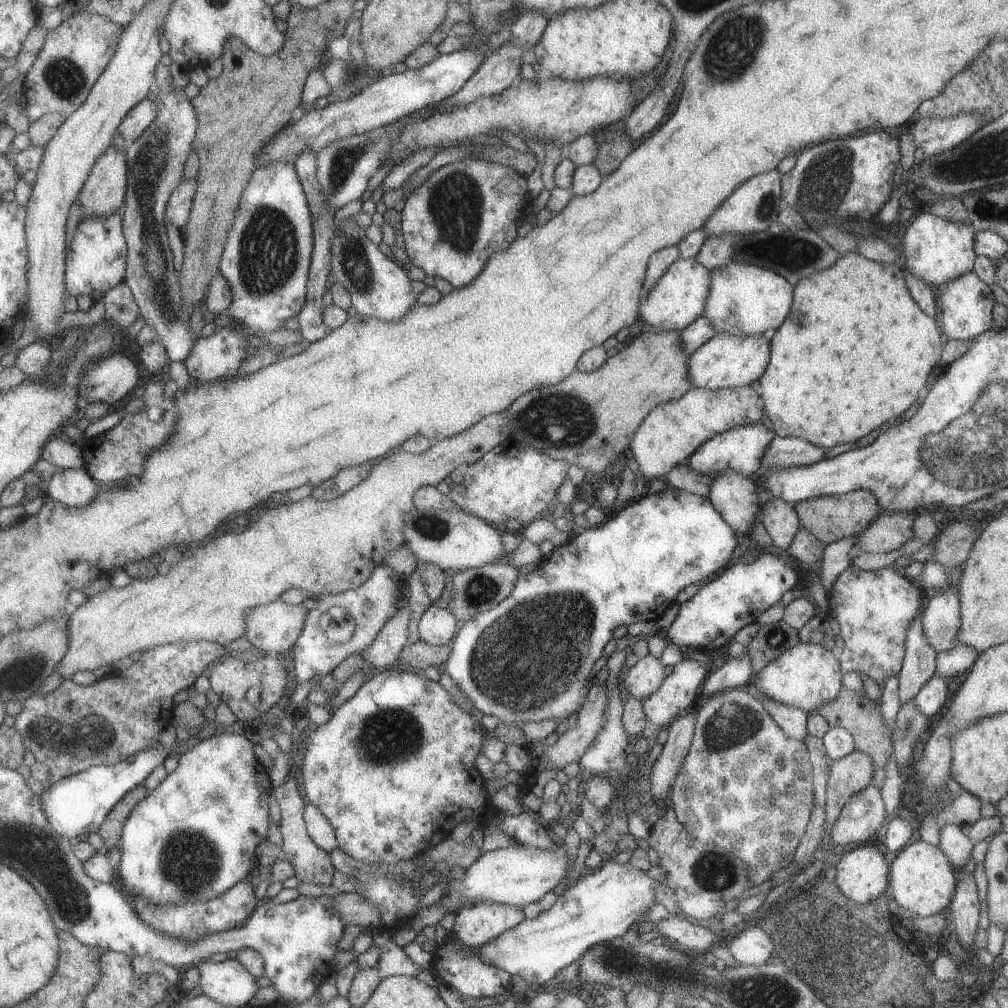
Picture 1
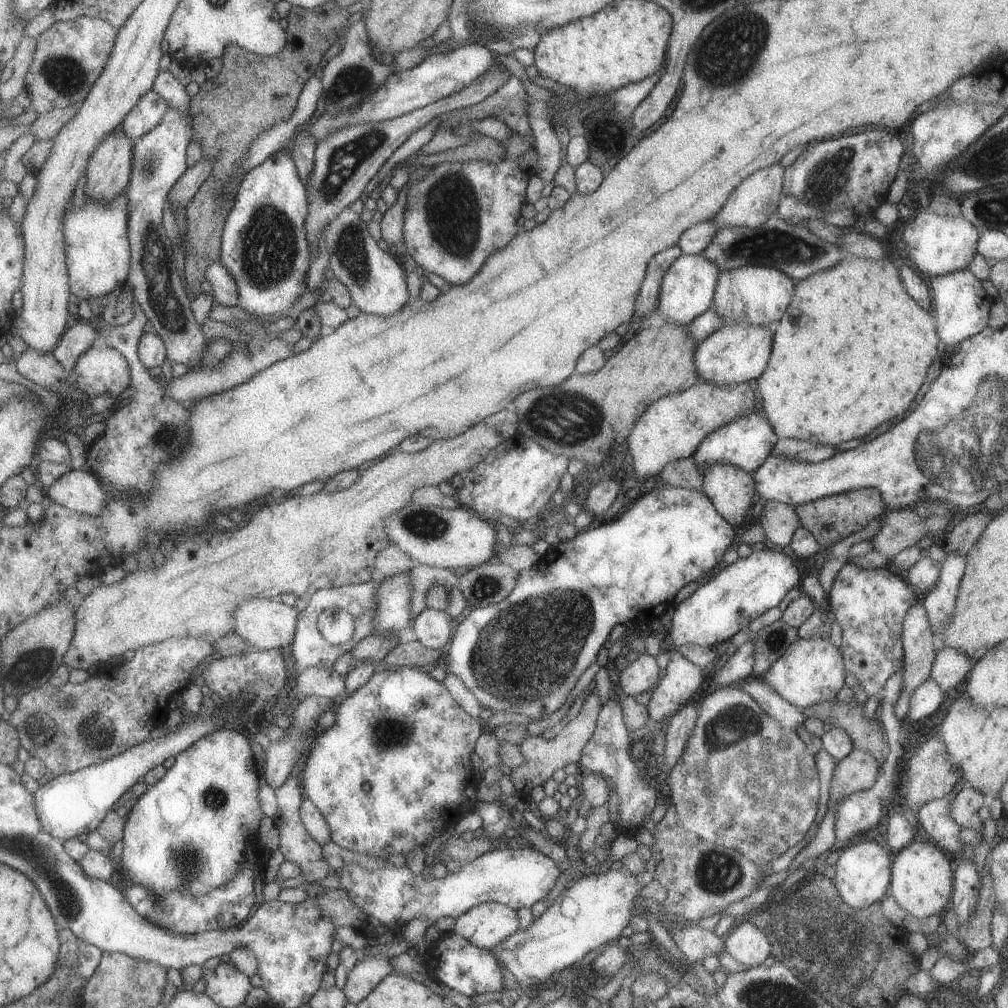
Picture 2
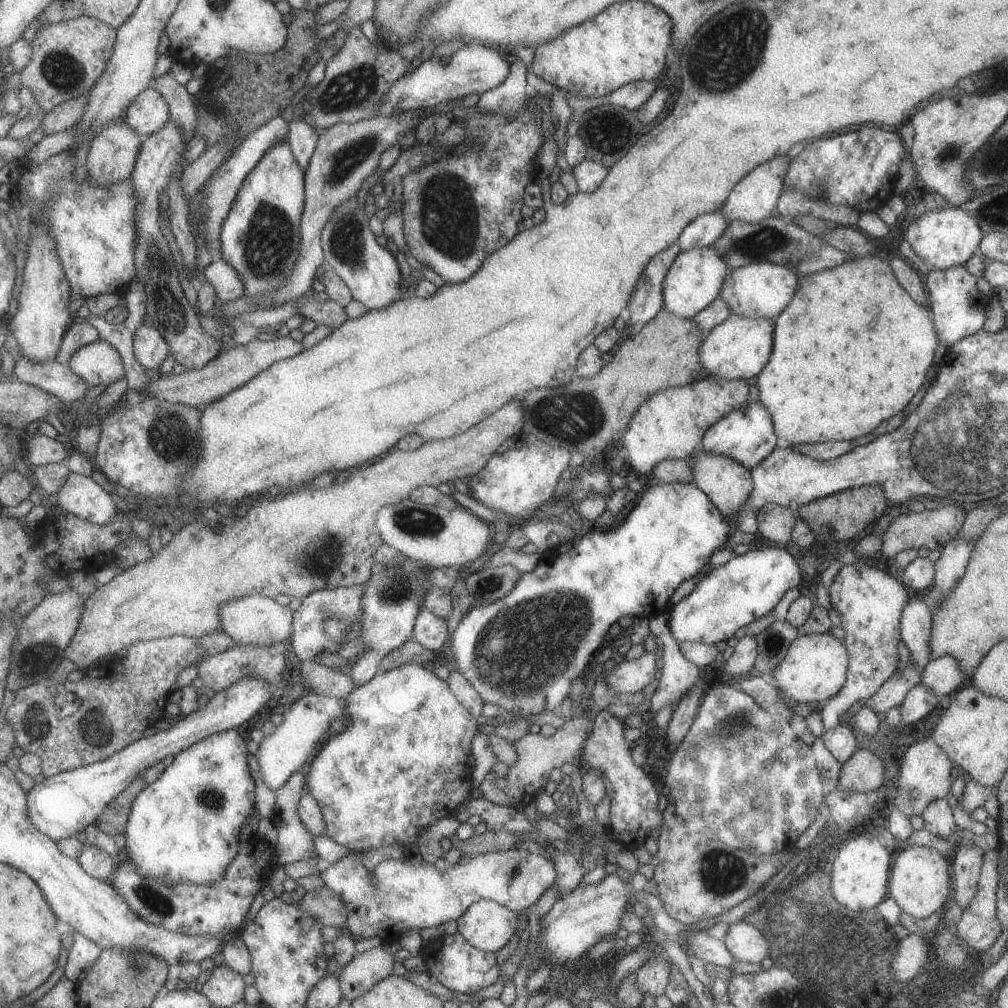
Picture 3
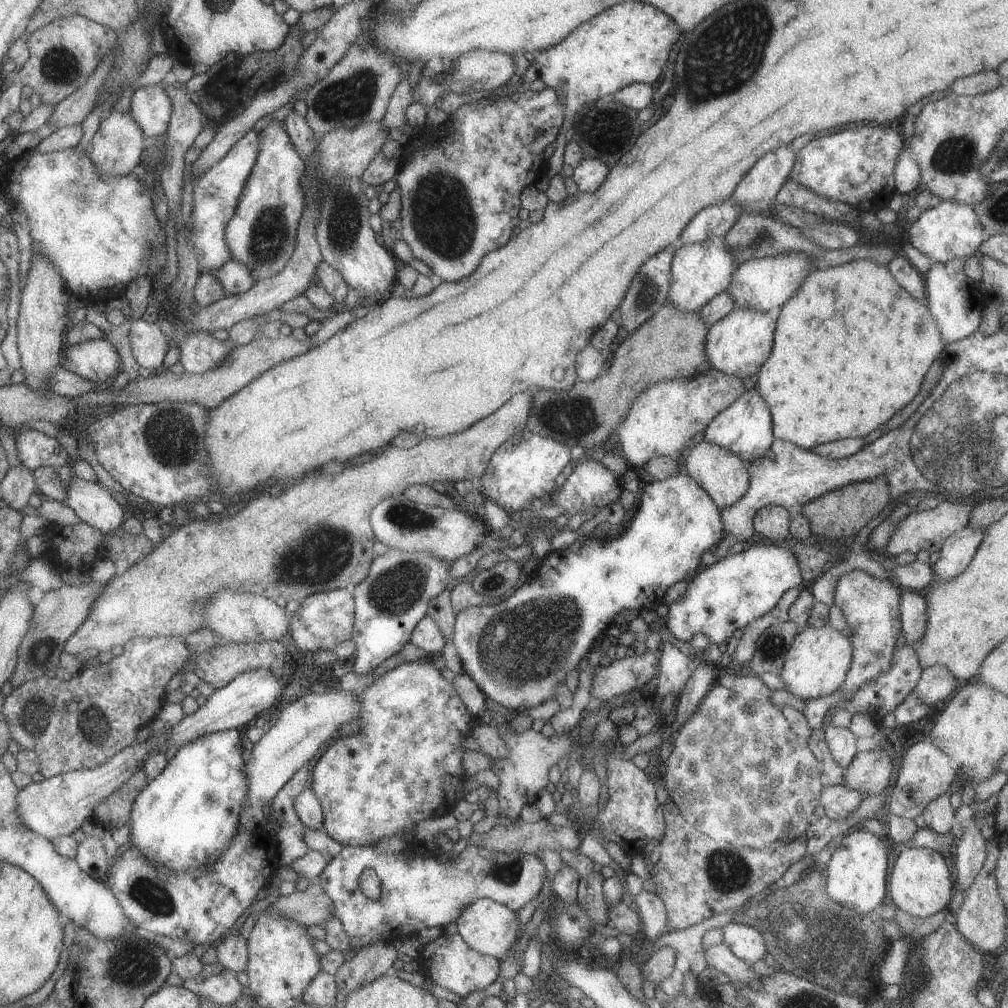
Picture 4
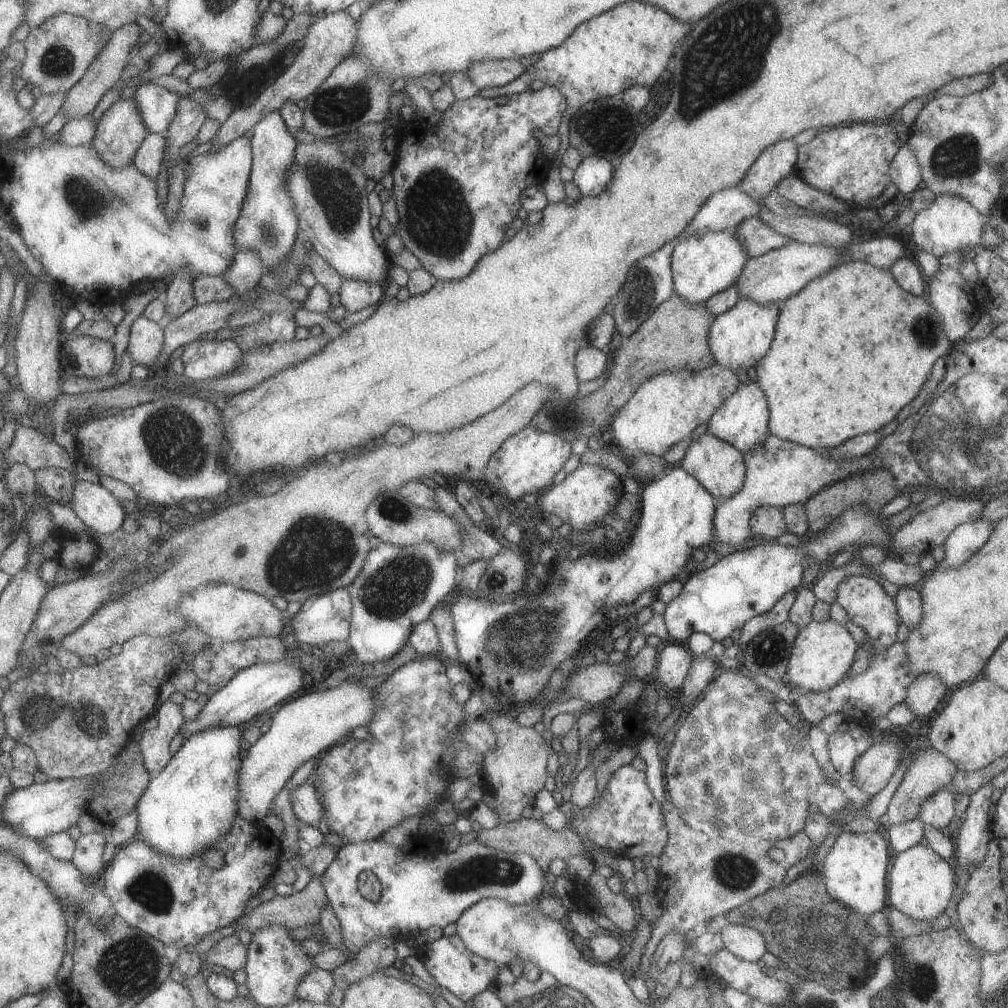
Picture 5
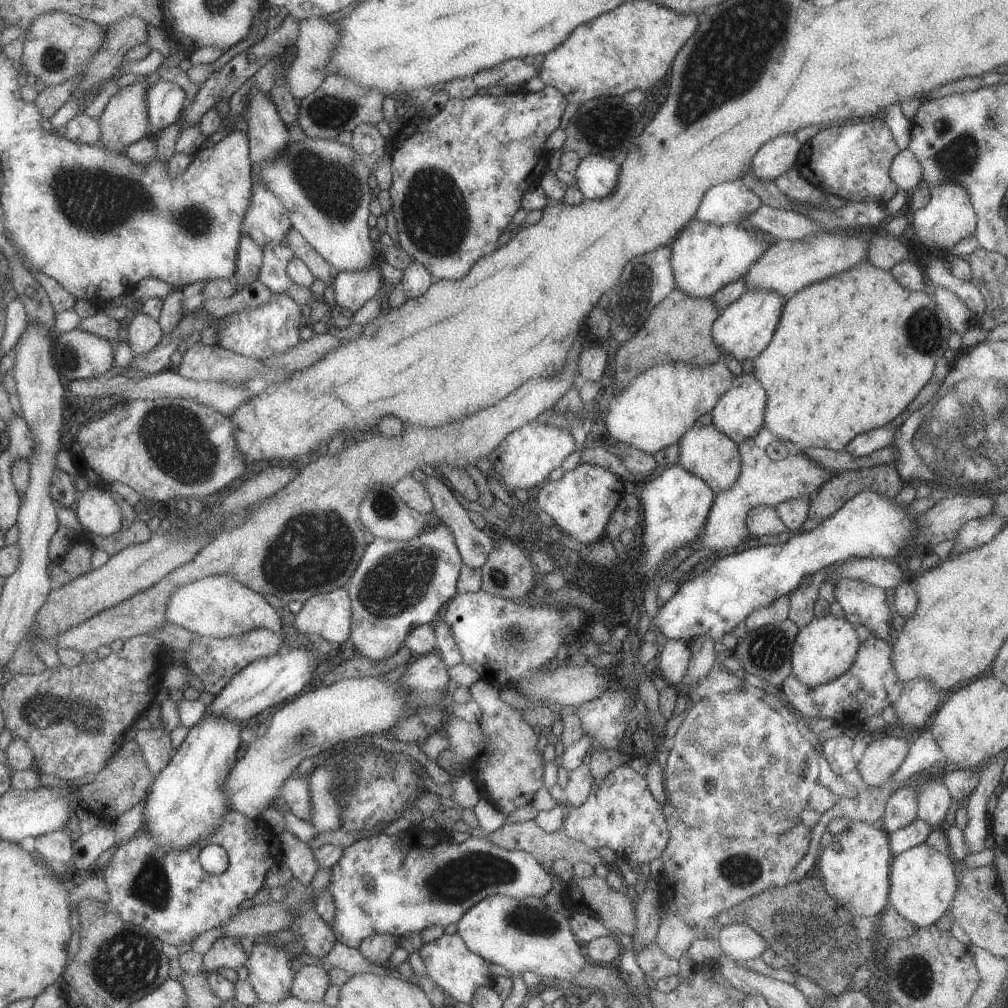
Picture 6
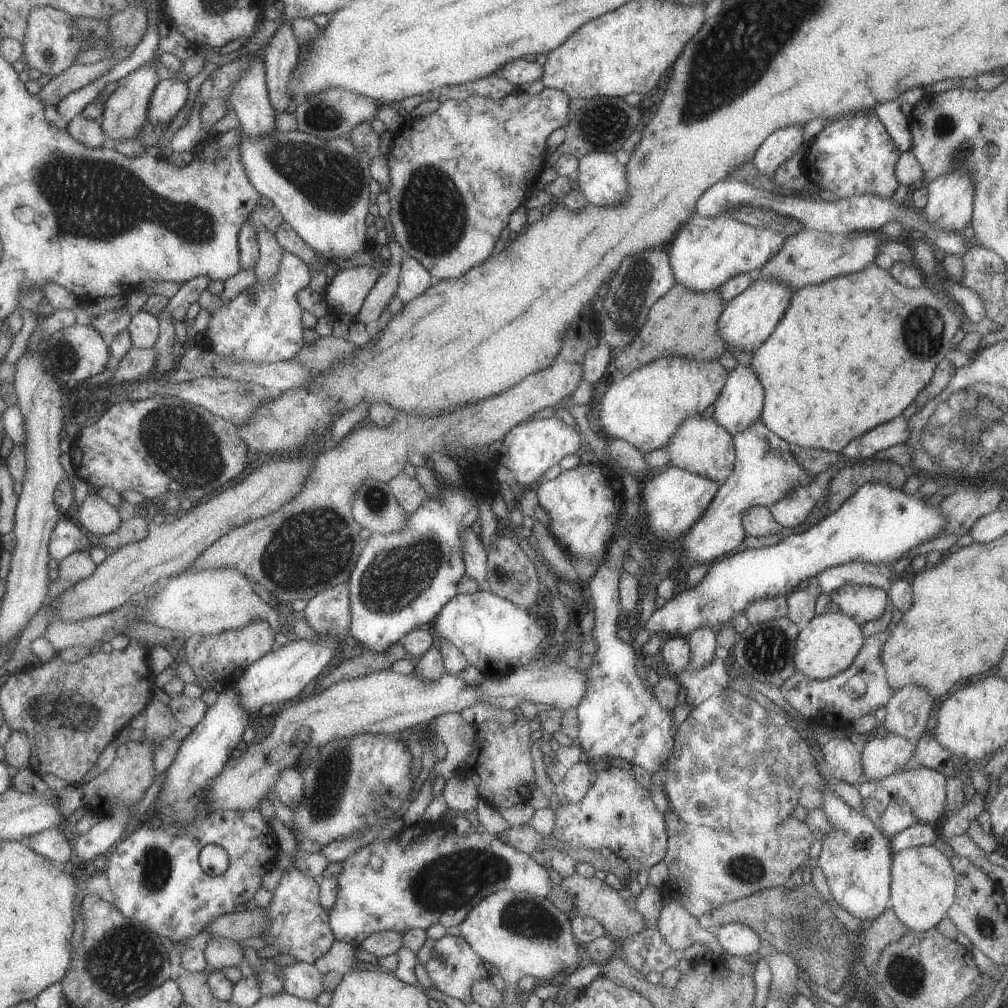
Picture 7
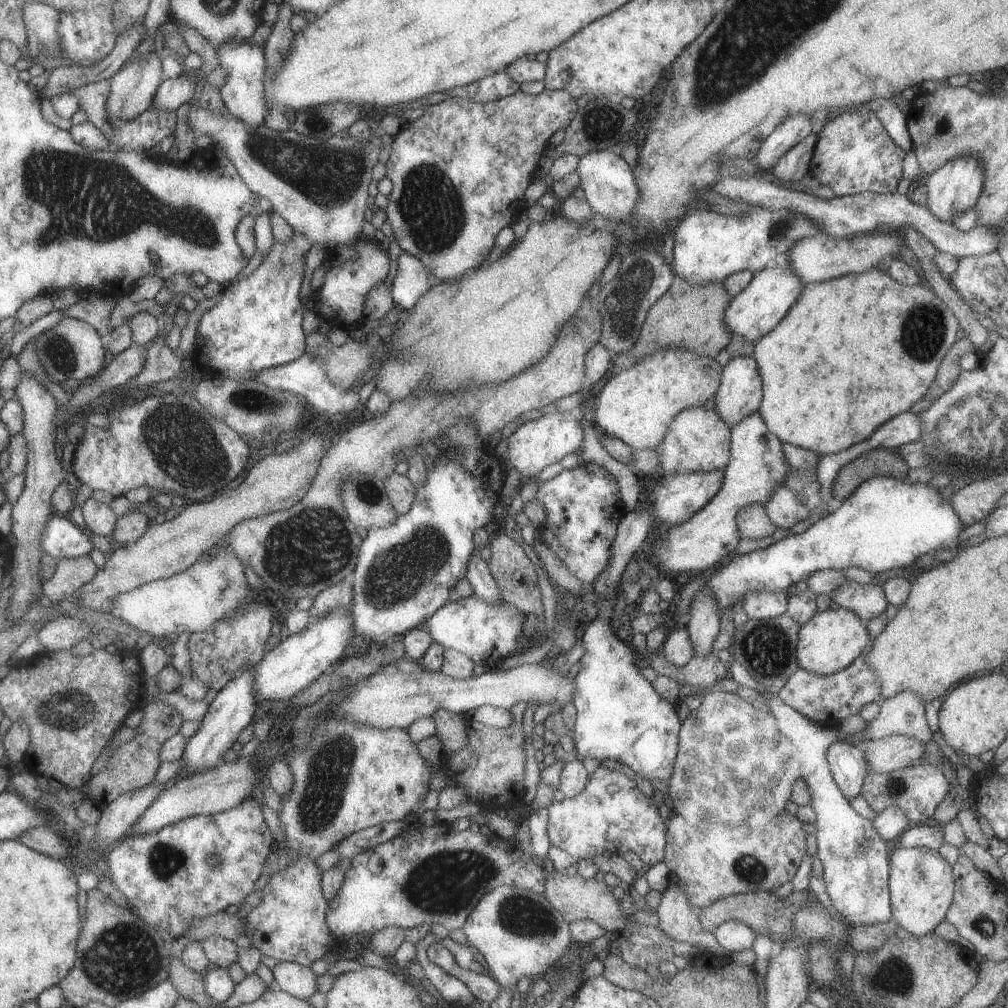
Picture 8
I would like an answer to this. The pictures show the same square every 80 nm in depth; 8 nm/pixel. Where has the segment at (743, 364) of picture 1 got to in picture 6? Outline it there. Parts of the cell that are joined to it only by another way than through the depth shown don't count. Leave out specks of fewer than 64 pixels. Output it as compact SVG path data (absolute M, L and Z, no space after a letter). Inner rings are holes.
M749 289L719 312L712 324L712 339L721 358L725 355L733 356L739 363L757 358L774 335L785 299L774 292Z

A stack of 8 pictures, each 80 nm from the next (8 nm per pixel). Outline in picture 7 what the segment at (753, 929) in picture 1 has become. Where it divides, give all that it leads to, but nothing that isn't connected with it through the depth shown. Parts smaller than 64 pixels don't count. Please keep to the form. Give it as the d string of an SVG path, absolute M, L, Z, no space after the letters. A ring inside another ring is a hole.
M727 923L715 928L718 943L726 954L731 956L751 956L764 943L747 925Z

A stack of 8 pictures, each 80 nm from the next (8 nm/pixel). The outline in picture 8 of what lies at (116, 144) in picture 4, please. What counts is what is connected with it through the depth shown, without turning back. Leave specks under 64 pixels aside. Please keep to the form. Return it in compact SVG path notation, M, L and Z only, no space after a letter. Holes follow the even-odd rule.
M153 51L124 67L112 78L112 93L108 100L108 119L114 126L120 121L132 121L152 105L153 97L160 82L164 79L161 72L161 57Z

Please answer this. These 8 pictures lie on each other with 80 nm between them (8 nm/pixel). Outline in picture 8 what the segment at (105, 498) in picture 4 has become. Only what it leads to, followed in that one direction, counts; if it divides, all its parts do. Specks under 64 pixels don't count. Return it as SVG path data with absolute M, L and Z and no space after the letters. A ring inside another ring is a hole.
M88 498L81 508L90 532L101 536L113 536L119 517L113 512L111 506L95 498Z

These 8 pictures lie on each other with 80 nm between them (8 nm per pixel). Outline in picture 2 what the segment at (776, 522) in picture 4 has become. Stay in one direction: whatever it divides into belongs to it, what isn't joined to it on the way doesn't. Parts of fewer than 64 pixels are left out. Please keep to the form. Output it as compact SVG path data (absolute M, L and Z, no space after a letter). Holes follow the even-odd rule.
M765 501L758 506L756 517L759 517L766 539L785 550L793 533L800 526L800 520L794 509L777 501Z

